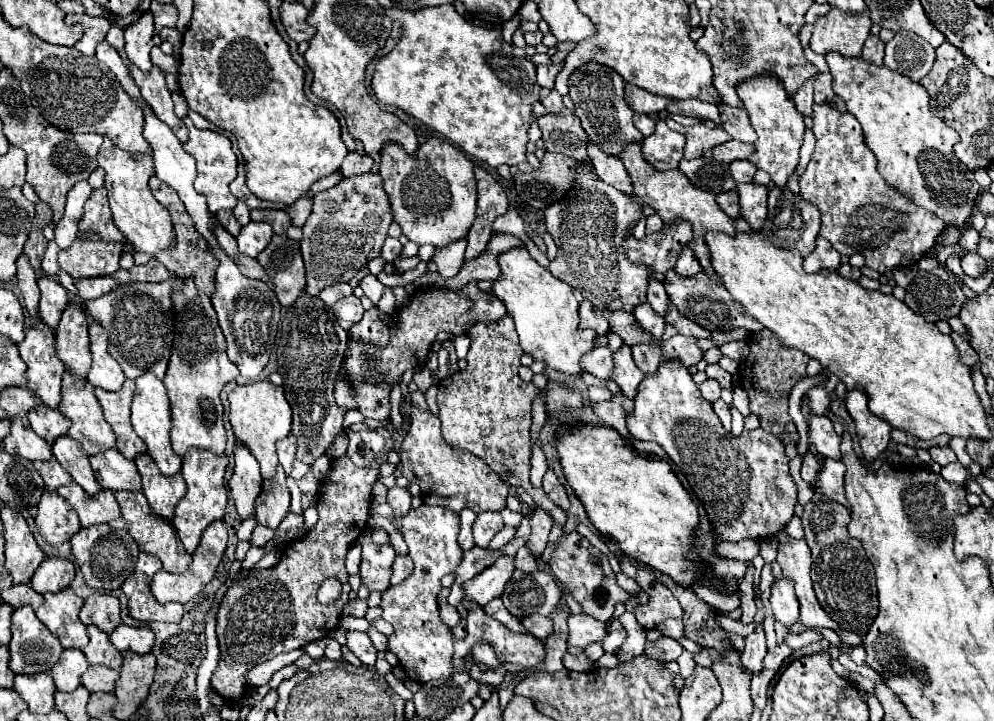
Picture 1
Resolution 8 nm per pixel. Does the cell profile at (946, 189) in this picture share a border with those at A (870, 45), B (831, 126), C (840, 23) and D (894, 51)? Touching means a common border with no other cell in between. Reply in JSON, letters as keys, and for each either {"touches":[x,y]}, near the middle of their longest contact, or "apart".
{"A":{"touches":[871,60]},"B":{"touches":[885,178]},"C":{"touches":[843,53]},"D":{"touches":[901,73]}}

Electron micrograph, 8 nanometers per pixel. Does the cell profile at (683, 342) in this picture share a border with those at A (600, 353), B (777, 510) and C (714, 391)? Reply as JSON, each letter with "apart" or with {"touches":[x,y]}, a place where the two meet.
{"A":"apart","B":{"touches":[678,360]},"C":"apart"}

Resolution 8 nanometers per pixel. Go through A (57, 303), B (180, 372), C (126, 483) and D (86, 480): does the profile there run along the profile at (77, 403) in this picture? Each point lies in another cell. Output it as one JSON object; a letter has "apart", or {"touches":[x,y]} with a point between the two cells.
{"A":"apart","B":"apart","C":{"touches":[102,451]},"D":{"touches":[79,443]}}

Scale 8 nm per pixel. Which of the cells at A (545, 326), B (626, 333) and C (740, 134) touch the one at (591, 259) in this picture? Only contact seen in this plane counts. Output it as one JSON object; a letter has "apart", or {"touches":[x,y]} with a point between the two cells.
{"A":{"touches":[560,278]},"B":{"touches":[613,310]},"C":"apart"}

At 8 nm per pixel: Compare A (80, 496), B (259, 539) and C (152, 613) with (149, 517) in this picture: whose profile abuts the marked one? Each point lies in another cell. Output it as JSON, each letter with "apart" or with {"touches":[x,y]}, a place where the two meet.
{"A":{"touches":[118,505]},"B":"apart","C":{"touches":[154,556]}}

